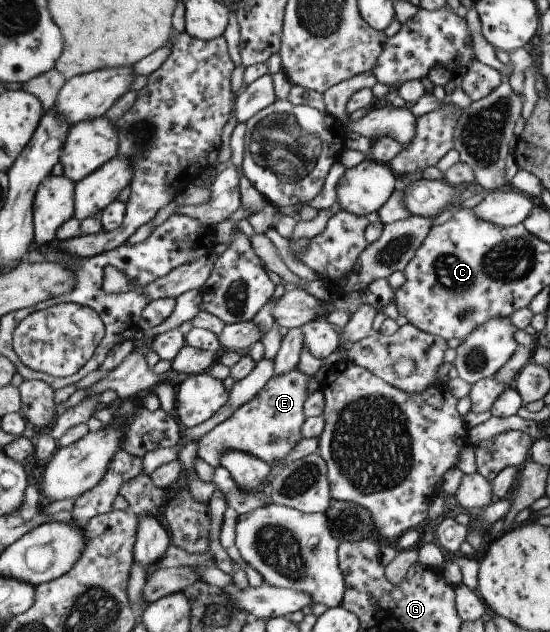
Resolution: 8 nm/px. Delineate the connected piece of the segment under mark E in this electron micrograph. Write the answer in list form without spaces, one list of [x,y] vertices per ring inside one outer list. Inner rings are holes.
[[[297,368],[281,375],[275,374],[249,403],[203,436],[198,442],[200,458],[215,469],[222,466],[220,453],[226,450],[245,452],[271,465],[286,459],[305,438],[302,432],[307,419],[305,404],[311,395],[308,382],[310,376]]]

